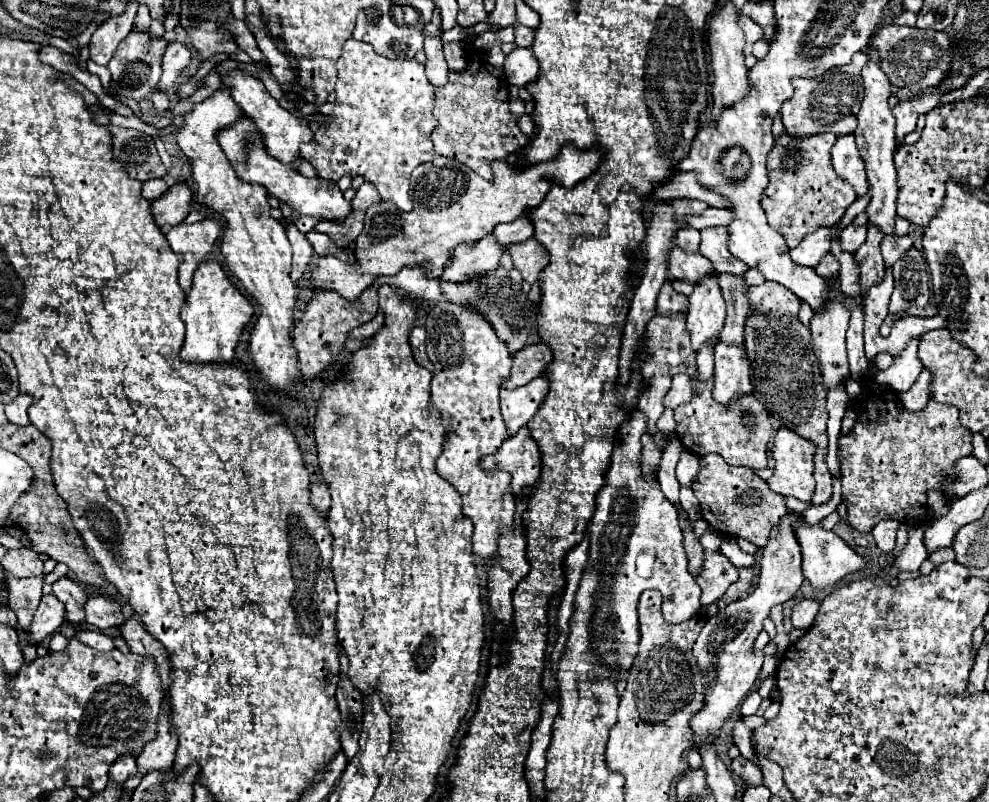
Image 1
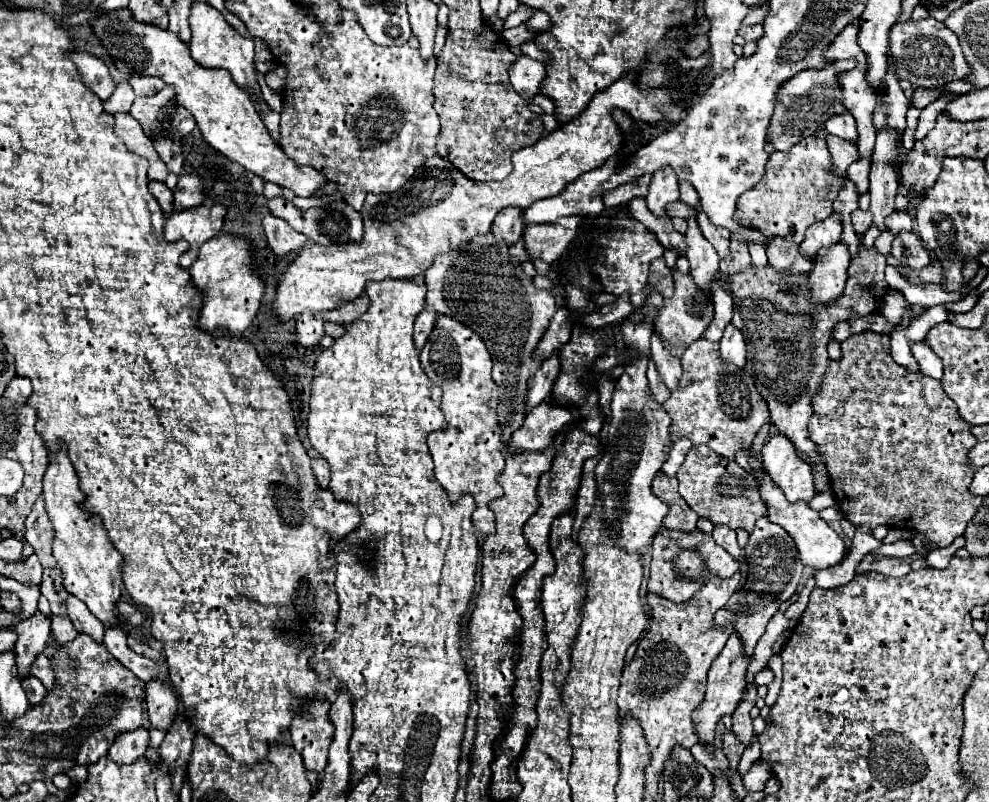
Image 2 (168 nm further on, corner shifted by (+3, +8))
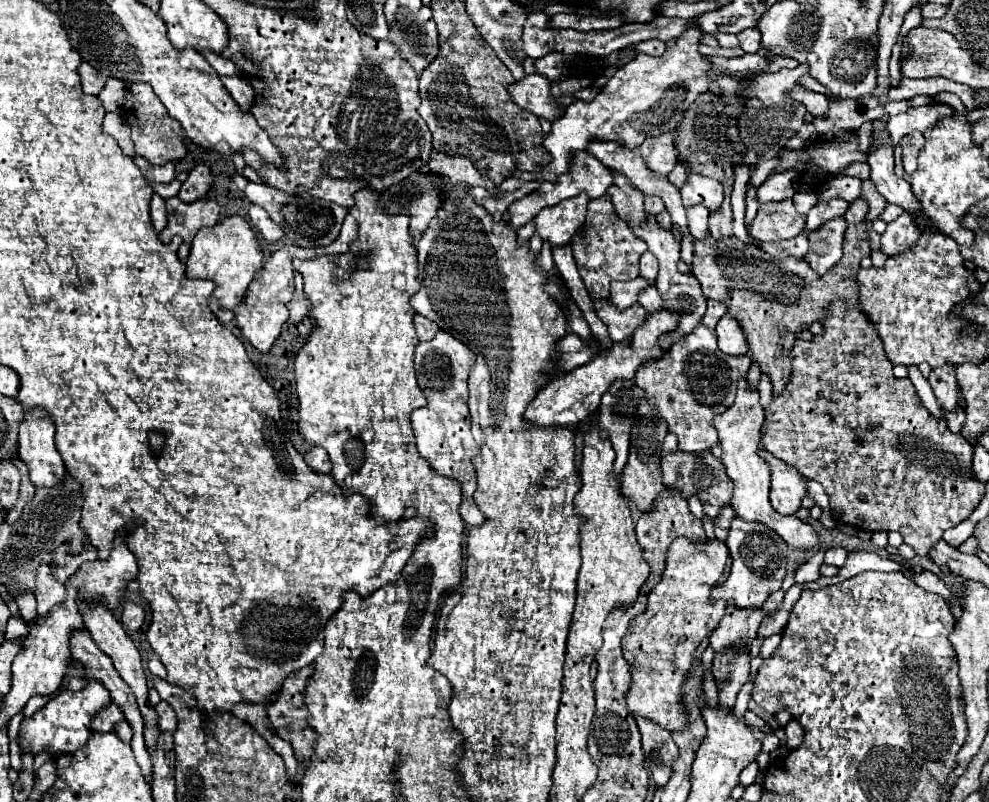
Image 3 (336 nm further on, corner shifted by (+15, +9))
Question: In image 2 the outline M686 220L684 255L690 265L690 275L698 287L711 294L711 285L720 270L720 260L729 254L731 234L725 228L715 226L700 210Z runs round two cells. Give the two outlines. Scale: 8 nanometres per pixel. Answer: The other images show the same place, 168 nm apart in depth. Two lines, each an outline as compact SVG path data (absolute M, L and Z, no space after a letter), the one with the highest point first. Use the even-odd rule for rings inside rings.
M697 210L696 219L699 225L699 229L705 238L713 245L715 248L717 255L720 256L721 259L727 257L729 254L729 246L730 246L730 232L726 231L725 228L717 227L711 220L709 220L708 216L706 216L705 212Z
M696 215L686 220L688 227L685 232L684 255L690 265L690 275L698 287L701 287L707 294L711 294L711 285L716 281L721 258L699 229Z

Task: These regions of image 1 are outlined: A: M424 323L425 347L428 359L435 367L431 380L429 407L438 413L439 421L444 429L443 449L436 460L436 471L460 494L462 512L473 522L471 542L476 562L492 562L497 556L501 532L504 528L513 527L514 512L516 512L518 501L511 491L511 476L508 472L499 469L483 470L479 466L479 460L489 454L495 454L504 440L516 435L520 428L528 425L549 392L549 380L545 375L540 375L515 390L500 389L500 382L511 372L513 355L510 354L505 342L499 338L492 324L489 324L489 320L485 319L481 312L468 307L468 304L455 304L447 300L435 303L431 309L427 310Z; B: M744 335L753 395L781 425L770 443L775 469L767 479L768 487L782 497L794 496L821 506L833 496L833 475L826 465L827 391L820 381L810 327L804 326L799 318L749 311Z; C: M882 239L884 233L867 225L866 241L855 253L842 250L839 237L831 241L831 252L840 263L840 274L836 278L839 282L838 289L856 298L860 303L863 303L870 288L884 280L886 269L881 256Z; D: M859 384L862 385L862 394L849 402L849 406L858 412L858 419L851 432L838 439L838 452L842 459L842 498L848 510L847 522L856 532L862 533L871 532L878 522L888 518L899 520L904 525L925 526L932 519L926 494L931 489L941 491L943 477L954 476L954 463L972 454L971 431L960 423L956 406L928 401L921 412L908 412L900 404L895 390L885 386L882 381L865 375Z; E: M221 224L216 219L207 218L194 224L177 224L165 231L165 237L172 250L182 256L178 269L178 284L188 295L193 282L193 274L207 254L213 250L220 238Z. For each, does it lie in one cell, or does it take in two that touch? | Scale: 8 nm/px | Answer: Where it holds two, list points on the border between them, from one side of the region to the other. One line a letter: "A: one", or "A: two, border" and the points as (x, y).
A: two, border (501, 389), (498, 392), (498, 407), (509, 435)
B: two, border (781, 427), (791, 428), (816, 449), (812, 457), (814, 489), (811, 500)
C: two, border (853, 253), (852, 257), (858, 272), (859, 296), (862, 299)
D: one
E: one

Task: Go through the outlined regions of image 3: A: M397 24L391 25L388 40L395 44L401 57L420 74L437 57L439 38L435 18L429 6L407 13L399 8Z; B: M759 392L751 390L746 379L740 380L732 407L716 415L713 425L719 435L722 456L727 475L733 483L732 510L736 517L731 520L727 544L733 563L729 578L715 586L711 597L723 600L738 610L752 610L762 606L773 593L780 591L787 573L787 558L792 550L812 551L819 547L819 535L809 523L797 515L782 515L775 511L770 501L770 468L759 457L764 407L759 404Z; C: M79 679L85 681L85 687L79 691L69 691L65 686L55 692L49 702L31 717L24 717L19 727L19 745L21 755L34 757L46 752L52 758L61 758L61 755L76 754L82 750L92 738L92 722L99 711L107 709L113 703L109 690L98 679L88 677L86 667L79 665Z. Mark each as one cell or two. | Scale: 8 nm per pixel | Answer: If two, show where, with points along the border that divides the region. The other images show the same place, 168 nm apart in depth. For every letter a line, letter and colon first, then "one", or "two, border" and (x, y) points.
A: one
B: two, border (736, 516), (765, 524), (774, 530), (791, 550)
C: one

